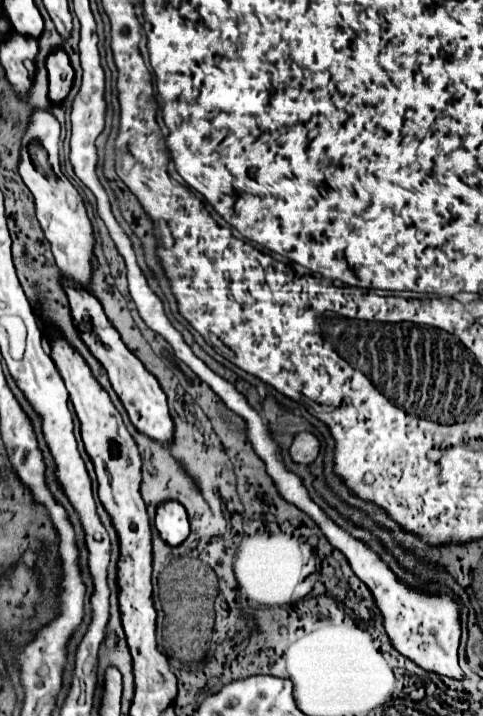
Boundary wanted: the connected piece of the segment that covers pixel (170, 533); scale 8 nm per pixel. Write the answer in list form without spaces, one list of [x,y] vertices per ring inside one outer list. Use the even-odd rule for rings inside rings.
[[[164,502],[162,506],[158,506],[156,528],[166,544],[180,546],[190,534],[190,522],[188,522],[186,508],[178,502]]]

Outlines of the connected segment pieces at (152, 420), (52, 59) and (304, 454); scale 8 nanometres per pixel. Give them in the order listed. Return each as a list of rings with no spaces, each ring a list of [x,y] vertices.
[[[62,280],[62,286],[64,286],[66,294],[68,294],[74,322],[86,322],[90,326],[90,332],[82,334],[82,340],[88,344],[88,348],[92,350],[92,354],[106,368],[108,378],[110,378],[110,384],[112,384],[114,392],[118,394],[120,402],[124,404],[124,408],[126,408],[132,424],[138,428],[138,432],[146,434],[148,438],[152,438],[152,440],[156,440],[156,442],[160,442],[164,446],[174,444],[174,422],[172,422],[170,412],[168,412],[166,394],[162,392],[158,380],[128,350],[128,346],[120,338],[118,330],[114,330],[114,326],[106,318],[106,314],[102,310],[102,304],[88,290],[76,290],[66,280]]]
[[[54,50],[46,60],[46,68],[48,68],[48,80],[50,80],[48,98],[52,104],[62,104],[62,100],[66,100],[66,96],[70,94],[72,82],[74,82],[74,70],[70,66],[66,52]]]
[[[312,432],[296,434],[296,438],[290,446],[290,454],[292,454],[294,462],[300,462],[300,464],[312,464],[316,460],[318,452],[320,452],[320,440]]]

